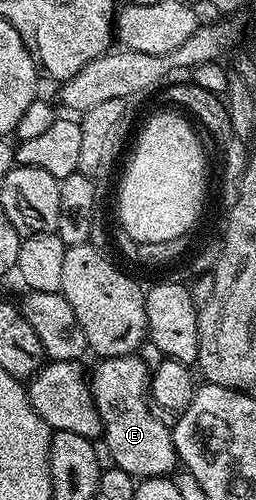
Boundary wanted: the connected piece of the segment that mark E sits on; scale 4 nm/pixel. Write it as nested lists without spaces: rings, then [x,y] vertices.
[[[137,354],[108,356],[97,363],[88,379],[102,423],[101,439],[106,440],[106,448],[114,459],[111,460],[113,467],[135,478],[173,473],[173,468],[177,469],[180,464],[178,452],[174,449],[174,437],[171,429],[167,425],[165,428],[154,417],[155,409],[148,403],[150,367]]]

